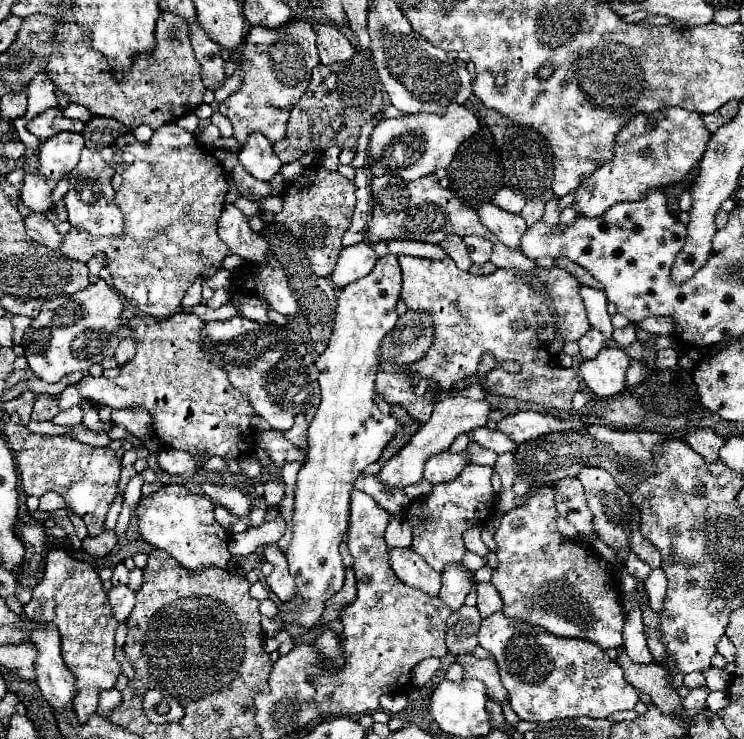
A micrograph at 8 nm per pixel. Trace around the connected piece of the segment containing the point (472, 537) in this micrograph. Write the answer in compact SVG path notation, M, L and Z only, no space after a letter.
M474 527L474 529L464 533L464 545L466 545L468 551L472 551L480 557L488 557L488 553L490 553L490 549L480 539L480 527Z

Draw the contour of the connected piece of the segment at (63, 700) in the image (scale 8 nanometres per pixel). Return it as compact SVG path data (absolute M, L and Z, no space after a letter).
M42 623L44 629L34 629L30 633L30 643L38 649L38 661L34 661L34 671L38 677L38 687L46 701L62 713L72 707L74 699L74 675L68 671L60 653L60 633L56 625Z

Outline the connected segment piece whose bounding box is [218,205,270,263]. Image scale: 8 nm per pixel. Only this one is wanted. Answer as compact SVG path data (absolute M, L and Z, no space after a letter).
M224 205L218 219L218 235L228 245L232 255L238 255L246 261L262 263L270 251L270 243L250 229L248 217L244 217L236 205Z

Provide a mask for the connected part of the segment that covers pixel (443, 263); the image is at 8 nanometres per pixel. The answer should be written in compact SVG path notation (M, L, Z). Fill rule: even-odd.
M402 255L398 259L404 275L400 299L412 311L426 311L434 325L434 341L428 353L408 369L412 385L428 379L430 385L434 383L444 391L452 391L456 383L476 377L482 355L492 353L498 363L518 363L520 373L508 373L502 365L496 365L484 375L484 391L538 403L546 409L572 409L572 397L580 387L578 375L572 367L560 367L558 359L550 355L548 347L540 341L540 331L552 327L556 339L568 343L578 341L590 329L576 277L558 267L538 267L536 273L526 273L528 279L540 279L544 285L542 291L536 291L532 283L520 279L514 269L496 269L490 275L470 275L468 271L458 269L450 257L434 261ZM514 321L524 321L526 329L514 331Z

